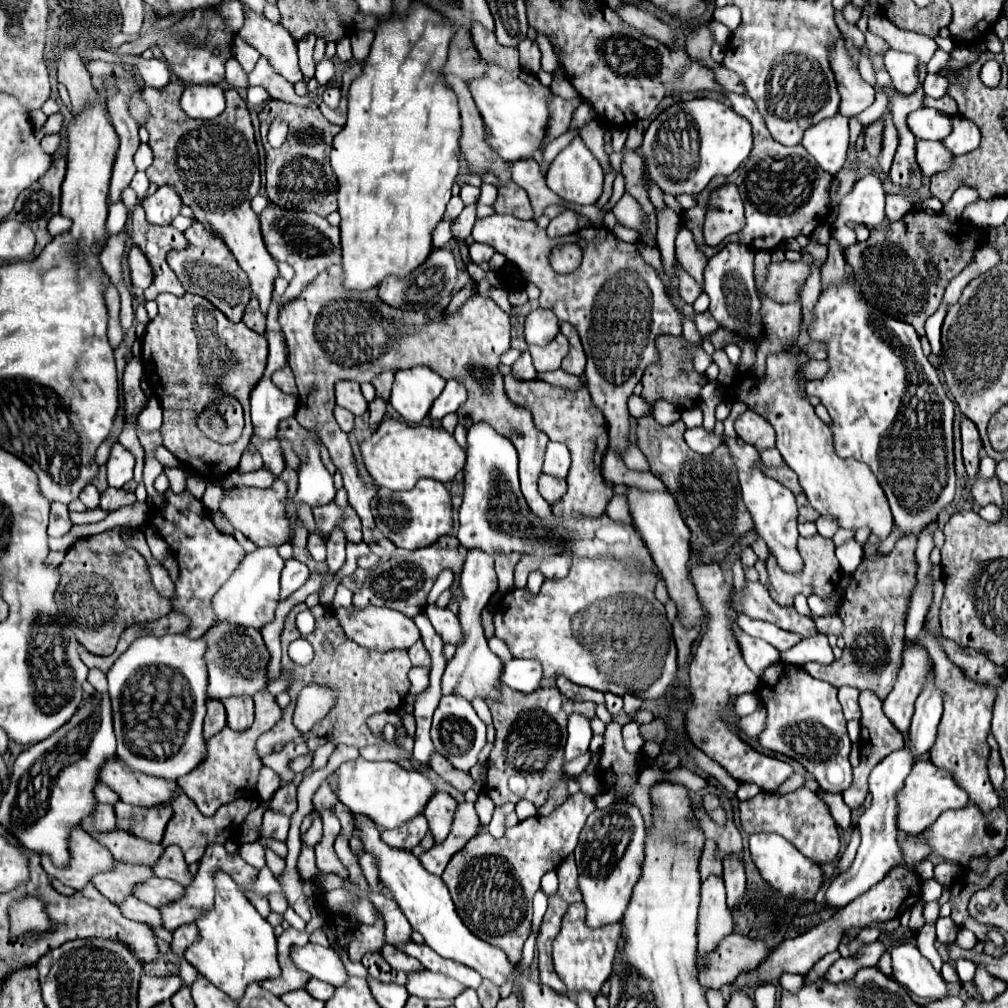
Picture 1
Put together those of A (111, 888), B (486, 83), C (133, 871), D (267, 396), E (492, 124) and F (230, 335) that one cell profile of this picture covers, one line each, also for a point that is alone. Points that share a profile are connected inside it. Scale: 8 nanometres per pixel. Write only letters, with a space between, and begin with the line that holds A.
A C
B E
D
F

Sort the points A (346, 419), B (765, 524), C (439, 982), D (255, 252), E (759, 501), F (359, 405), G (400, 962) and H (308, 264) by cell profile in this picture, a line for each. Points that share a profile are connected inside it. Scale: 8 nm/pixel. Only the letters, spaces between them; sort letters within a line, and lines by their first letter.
A
B E
C
D
F
G
H

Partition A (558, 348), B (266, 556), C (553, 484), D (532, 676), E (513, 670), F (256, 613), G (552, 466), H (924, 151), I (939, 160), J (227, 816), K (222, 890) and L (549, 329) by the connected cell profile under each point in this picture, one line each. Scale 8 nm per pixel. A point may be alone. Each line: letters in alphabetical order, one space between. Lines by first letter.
A
B F
C
D E
G
H I
J
K
L

